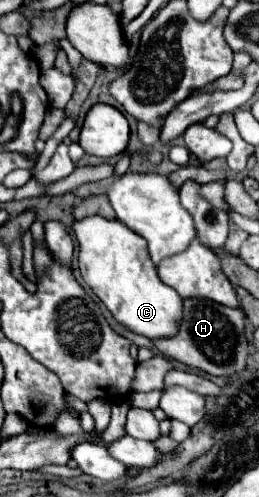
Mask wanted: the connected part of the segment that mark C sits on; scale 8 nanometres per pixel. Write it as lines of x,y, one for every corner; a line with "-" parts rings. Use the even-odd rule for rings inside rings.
86,216
84,220
74,220
72,230
80,244
80,274
92,292
106,304
112,316
128,330
150,340
174,336
182,314
182,298
158,278
156,266
148,256
146,240
128,230
120,220
108,220
104,216

